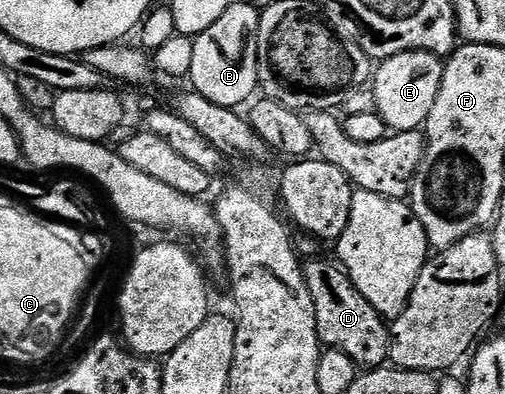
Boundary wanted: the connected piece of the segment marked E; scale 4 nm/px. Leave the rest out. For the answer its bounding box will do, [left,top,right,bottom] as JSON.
[370,51,445,131]

